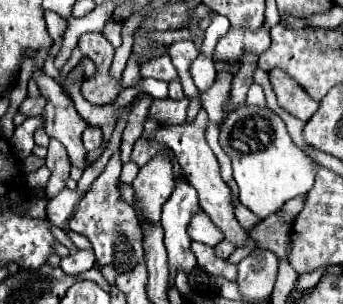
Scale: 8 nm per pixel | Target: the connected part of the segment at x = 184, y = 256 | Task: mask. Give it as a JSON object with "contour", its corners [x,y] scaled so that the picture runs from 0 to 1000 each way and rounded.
{"contour":[[[519,602],[490,668],[472,681],[472,753],[478,813],[490,826],[490,944],[507,944],[519,891],[560,891],[571,878],[566,832],[554,819],[554,773],[542,760],[566,694],[577,688],[577,641],[548,602]]]}

